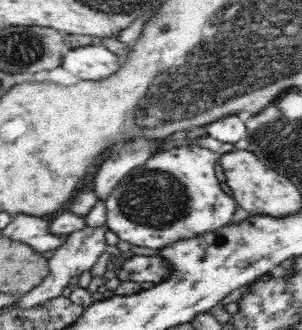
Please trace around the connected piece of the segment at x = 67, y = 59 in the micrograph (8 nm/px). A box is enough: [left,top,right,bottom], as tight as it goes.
[61,44,120,81]

